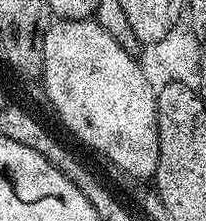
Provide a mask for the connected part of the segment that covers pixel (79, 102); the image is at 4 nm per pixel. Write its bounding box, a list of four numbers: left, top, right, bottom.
[43,19,159,175]

